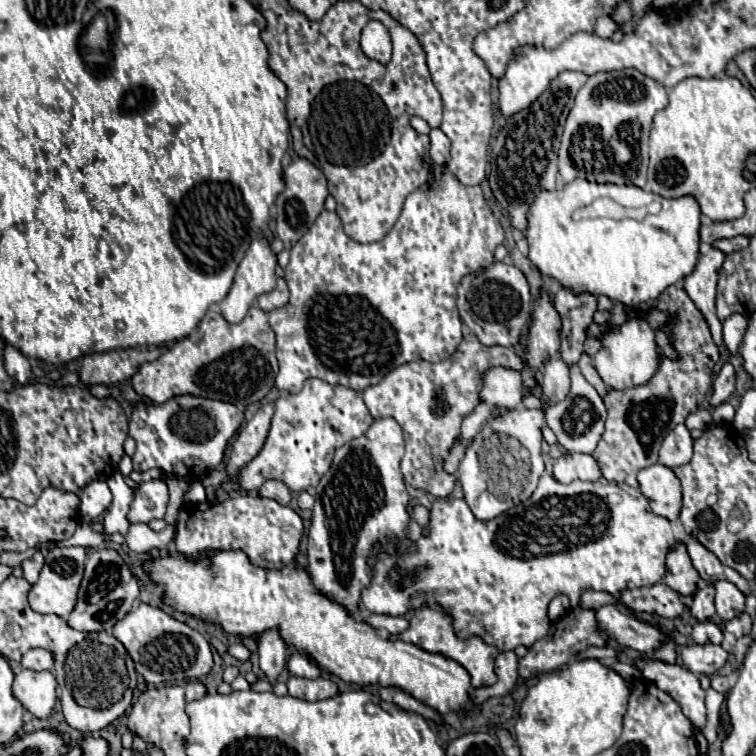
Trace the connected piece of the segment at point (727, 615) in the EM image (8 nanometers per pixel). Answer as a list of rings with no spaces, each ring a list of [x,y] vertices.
[[[716,581],[716,613],[722,621],[730,621],[744,611],[744,595],[738,591],[736,585],[728,581]]]

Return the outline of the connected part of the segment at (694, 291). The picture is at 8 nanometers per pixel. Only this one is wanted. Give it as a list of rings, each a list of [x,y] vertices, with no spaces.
[[[712,247],[706,255],[700,255],[696,269],[684,279],[684,291],[694,301],[694,305],[700,309],[704,319],[710,325],[714,343],[722,347],[722,323],[716,317],[714,309],[714,295],[716,295],[716,283],[718,283],[718,271],[724,263],[724,253],[716,247]]]

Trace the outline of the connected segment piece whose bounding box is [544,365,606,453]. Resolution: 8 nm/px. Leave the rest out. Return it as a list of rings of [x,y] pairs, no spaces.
[[[570,365],[570,377],[572,377],[572,389],[564,401],[558,401],[550,407],[546,407],[546,425],[554,431],[558,437],[558,443],[568,449],[568,453],[592,453],[600,441],[600,435],[604,433],[604,419],[606,409],[602,403],[602,397],[596,393],[596,389],[584,379],[578,365]]]

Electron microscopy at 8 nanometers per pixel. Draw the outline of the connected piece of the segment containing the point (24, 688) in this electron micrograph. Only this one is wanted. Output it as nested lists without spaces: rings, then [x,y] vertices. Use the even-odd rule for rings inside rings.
[[[22,669],[12,683],[14,697],[38,719],[48,719],[56,703],[56,679],[50,671]]]

